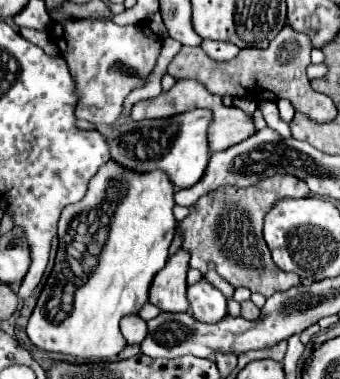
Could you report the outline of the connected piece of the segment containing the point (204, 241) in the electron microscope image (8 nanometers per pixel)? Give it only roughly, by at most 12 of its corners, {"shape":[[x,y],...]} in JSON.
{"shape":[[305,181],[223,185],[179,223],[189,267],[265,297],[299,285],[273,263],[263,219]]}

